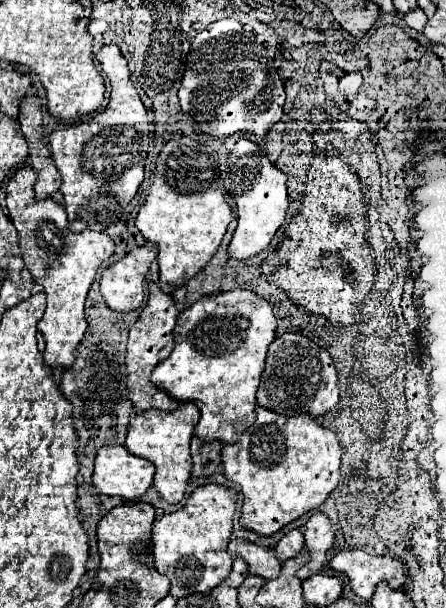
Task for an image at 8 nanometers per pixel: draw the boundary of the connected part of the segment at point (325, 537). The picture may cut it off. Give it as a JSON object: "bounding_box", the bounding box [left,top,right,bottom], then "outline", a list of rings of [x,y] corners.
{"bounding_box":[297,512,335,578],"outline":[[[317,512],[317,514],[313,514],[307,520],[303,534],[305,534],[305,548],[309,550],[311,558],[297,572],[299,578],[307,578],[313,572],[319,572],[321,566],[323,566],[323,562],[325,562],[327,550],[335,546],[335,528],[333,528],[333,522],[323,512]]]}

